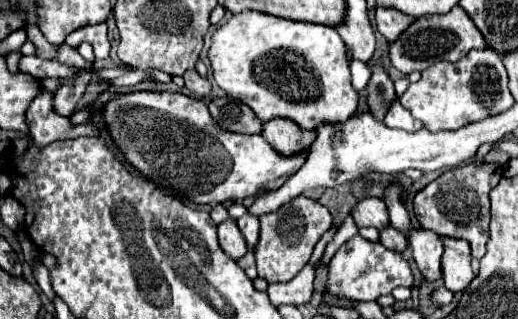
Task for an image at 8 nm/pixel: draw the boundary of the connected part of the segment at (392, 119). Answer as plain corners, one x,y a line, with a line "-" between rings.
399,98
391,102
389,112
387,112
387,116
385,116
385,124
387,124
387,126
393,126
393,128
409,130
409,132
415,132
415,130
419,130
419,128
423,126
421,122
417,122
417,120
409,114
409,110
405,110
405,106
399,104

